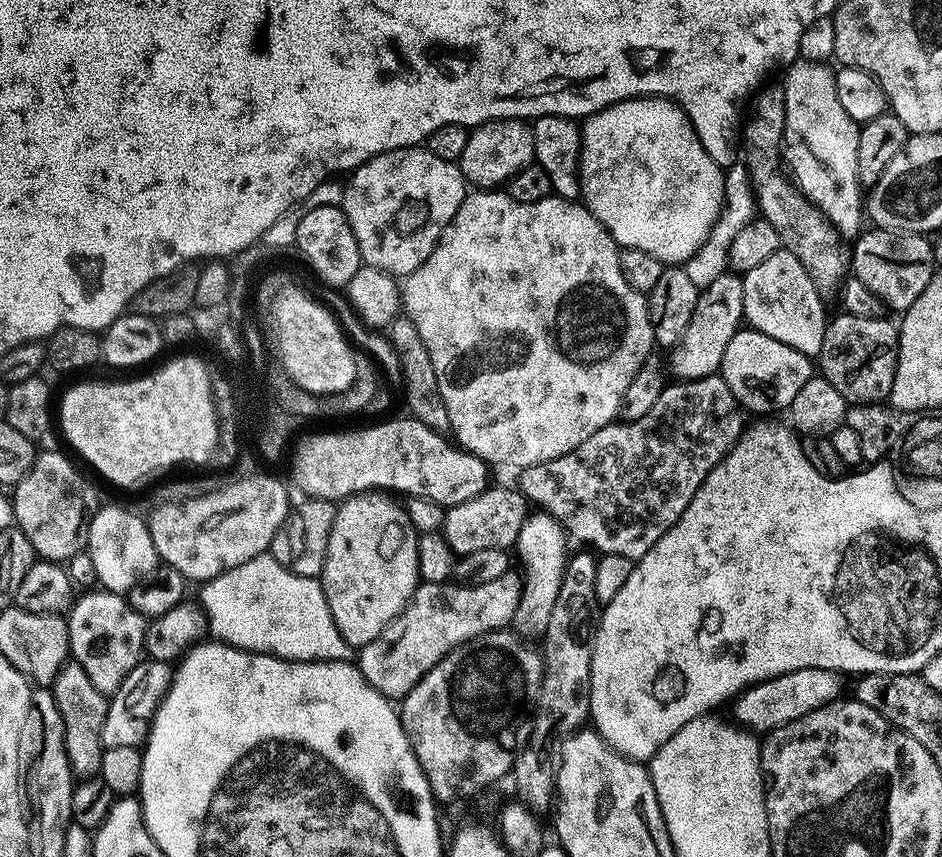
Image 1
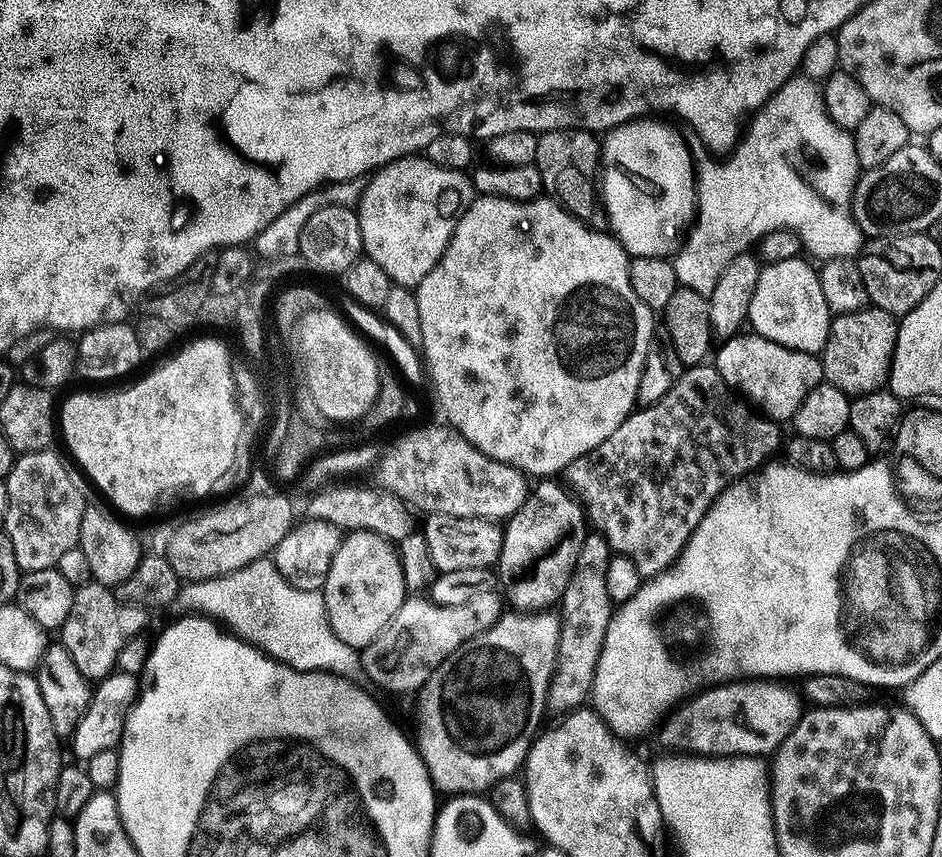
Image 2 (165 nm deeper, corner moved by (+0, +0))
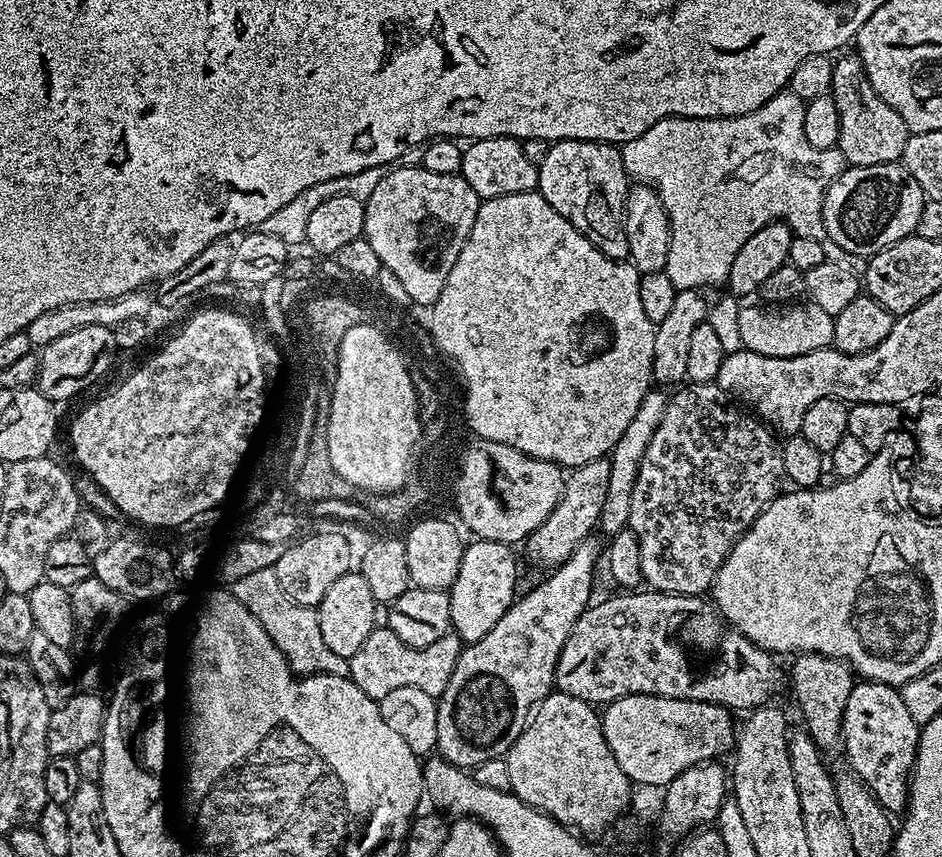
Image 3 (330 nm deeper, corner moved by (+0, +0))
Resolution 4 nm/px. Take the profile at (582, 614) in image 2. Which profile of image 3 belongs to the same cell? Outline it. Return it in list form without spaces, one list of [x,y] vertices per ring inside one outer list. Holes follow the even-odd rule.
[[[650,390],[644,395],[642,406],[638,406],[638,414],[634,414],[634,418],[630,418],[630,426],[626,426],[626,430],[622,433],[622,438],[618,438],[618,442],[611,450],[610,482],[607,483],[606,498],[603,499],[598,525],[599,531],[605,537],[611,538],[615,532],[620,532],[623,528],[628,527],[630,498],[634,490],[634,482],[638,476],[638,466],[646,454],[646,446],[650,446],[650,438],[654,438],[654,430],[658,430],[658,422],[662,422],[662,414],[666,414],[666,406],[670,399],[667,391],[656,391]]]

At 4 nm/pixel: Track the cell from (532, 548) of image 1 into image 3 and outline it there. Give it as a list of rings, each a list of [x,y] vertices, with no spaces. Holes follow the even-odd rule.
[[[600,457],[594,462],[584,463],[573,469],[565,479],[564,492],[555,508],[546,518],[546,522],[531,533],[525,546],[529,558],[553,568],[568,560],[570,554],[576,552],[579,542],[583,538],[593,535],[599,525],[603,499],[606,498],[607,483],[610,482],[611,461]]]

